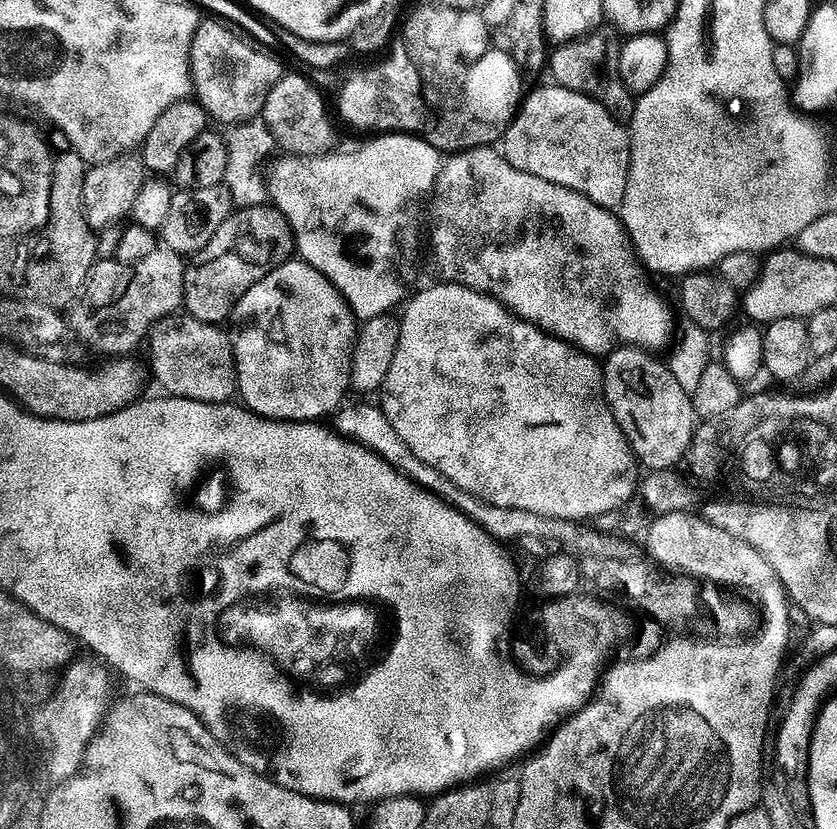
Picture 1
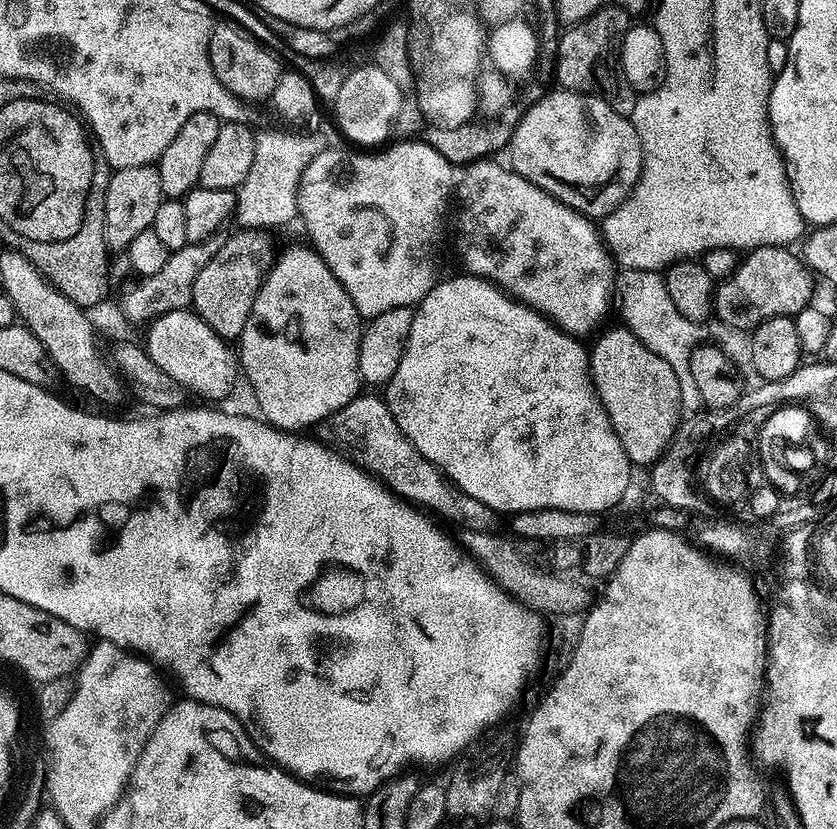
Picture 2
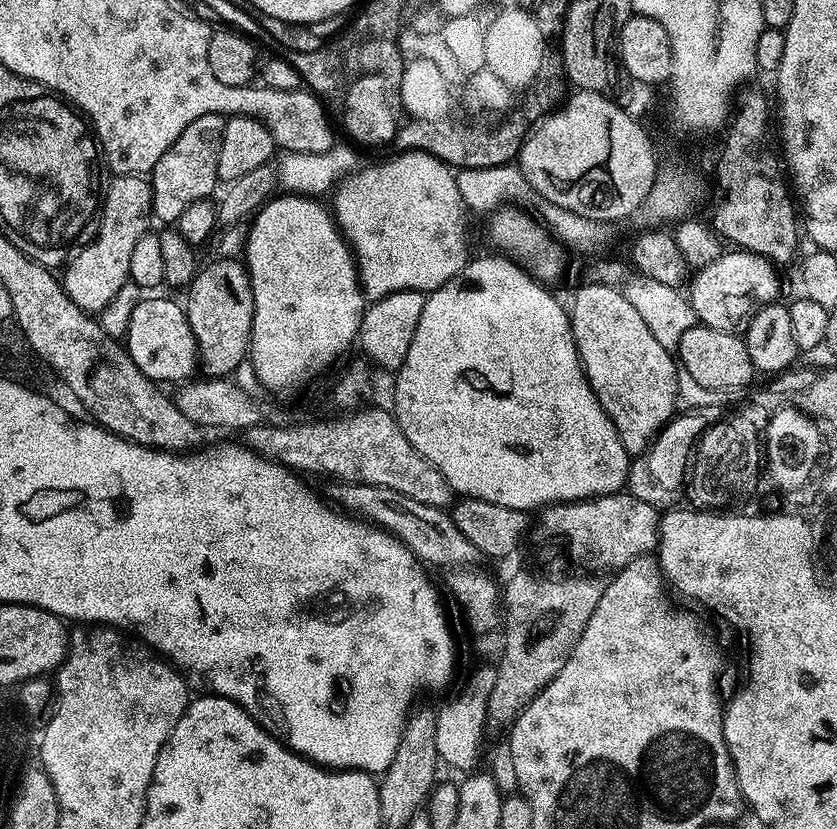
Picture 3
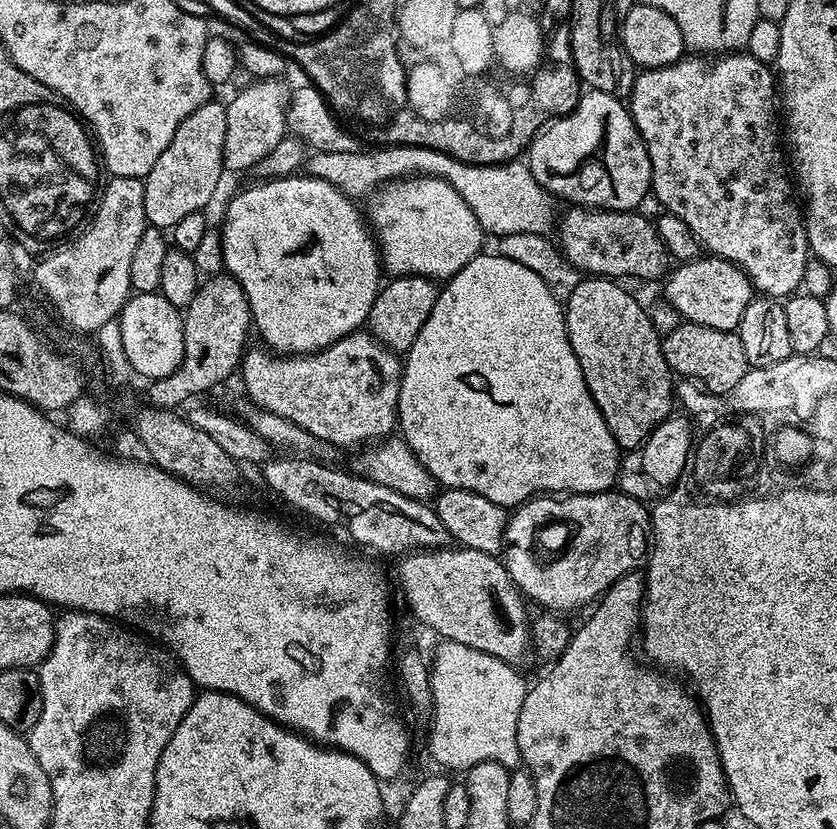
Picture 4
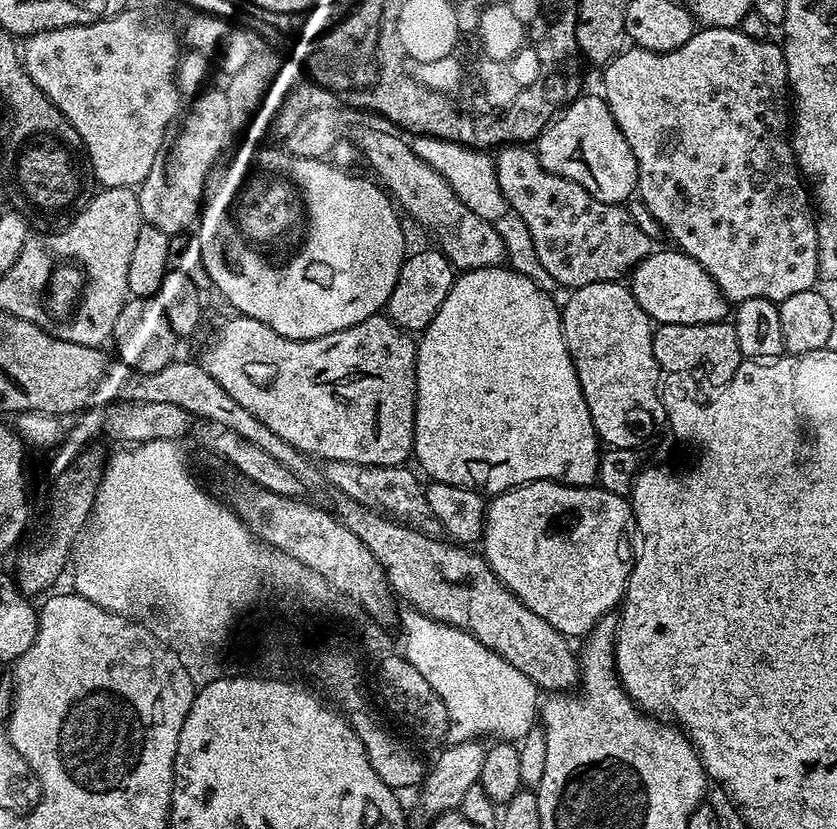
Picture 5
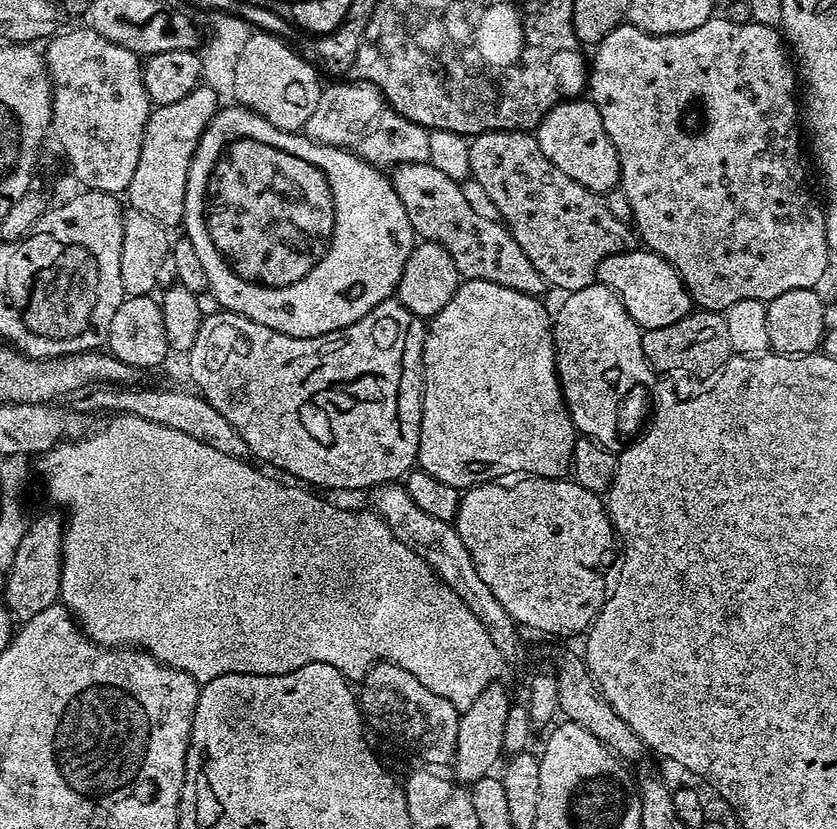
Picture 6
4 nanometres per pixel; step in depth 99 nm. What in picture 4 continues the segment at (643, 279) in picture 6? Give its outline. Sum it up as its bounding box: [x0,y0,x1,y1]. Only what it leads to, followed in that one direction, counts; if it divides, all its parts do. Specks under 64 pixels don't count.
[663,254,754,331]

